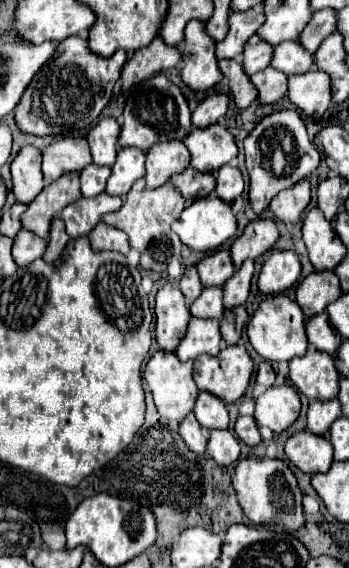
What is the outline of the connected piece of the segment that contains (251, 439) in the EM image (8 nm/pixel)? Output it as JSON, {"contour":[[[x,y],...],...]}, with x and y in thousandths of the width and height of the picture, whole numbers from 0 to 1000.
{"contour":[[[685,731],[679,734],[679,741],[673,741],[673,762],[713,787],[731,787],[748,776],[748,766],[736,759],[736,745],[731,745],[731,738],[719,731]]]}

